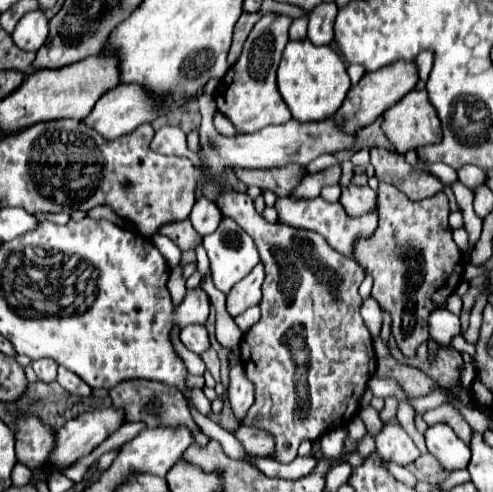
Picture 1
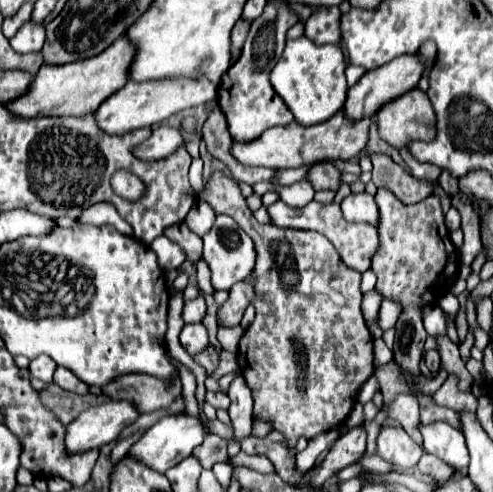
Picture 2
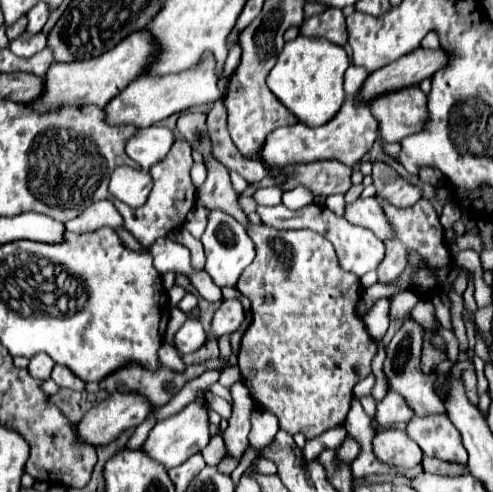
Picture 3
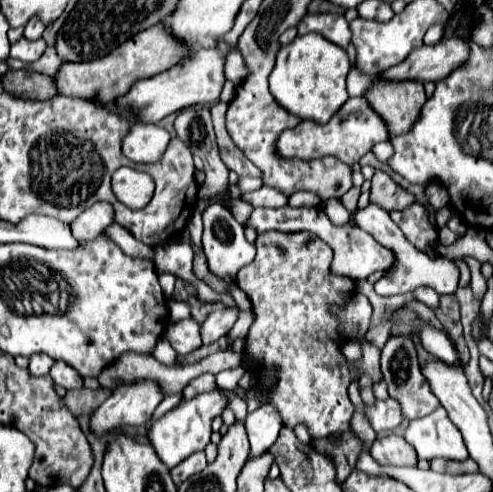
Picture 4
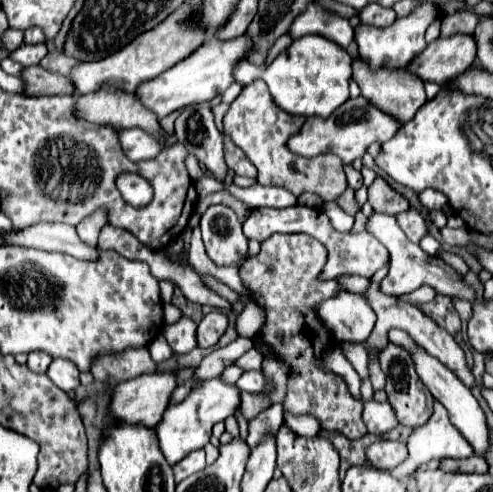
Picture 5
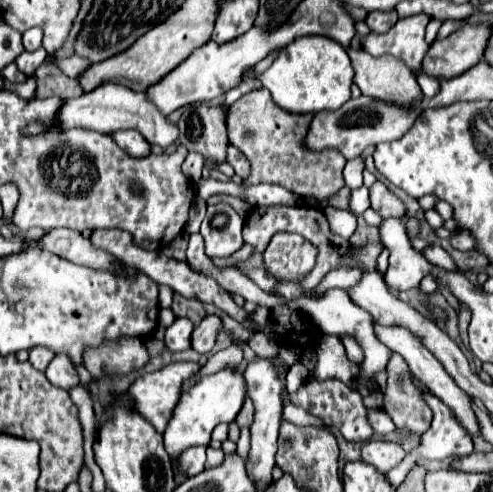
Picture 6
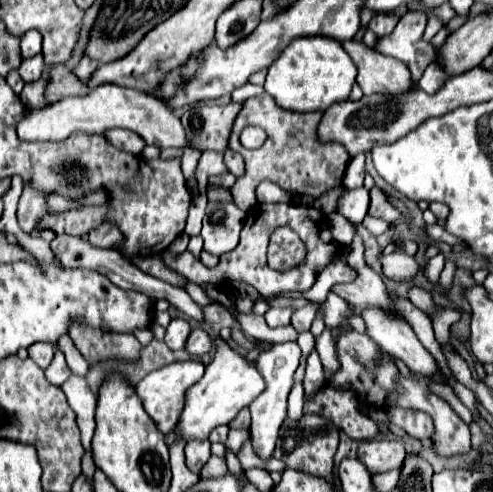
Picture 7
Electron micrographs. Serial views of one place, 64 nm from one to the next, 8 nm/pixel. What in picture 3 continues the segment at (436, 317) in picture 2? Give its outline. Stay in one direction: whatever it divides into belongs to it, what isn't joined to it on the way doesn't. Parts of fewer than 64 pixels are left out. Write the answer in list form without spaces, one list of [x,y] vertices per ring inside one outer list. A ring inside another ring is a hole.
[[[421,299],[411,311],[412,317],[428,331],[436,331],[435,310],[432,303]]]

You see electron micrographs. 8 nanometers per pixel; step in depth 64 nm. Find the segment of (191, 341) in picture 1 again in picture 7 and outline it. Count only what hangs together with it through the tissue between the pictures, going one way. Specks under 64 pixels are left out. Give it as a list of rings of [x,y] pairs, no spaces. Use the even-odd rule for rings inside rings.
[[[174,318],[170,322],[170,326],[166,328],[164,342],[168,344],[170,350],[182,350],[188,336],[190,336],[190,324],[186,320],[182,320],[182,318]]]

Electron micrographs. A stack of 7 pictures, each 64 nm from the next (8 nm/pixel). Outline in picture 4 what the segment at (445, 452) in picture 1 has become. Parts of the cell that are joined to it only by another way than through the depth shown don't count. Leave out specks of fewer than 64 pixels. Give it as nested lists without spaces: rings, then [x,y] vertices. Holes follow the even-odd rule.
[[[438,406],[430,416],[412,420],[406,430],[406,442],[416,450],[418,460],[466,460],[468,450],[458,428],[446,416],[446,410]]]

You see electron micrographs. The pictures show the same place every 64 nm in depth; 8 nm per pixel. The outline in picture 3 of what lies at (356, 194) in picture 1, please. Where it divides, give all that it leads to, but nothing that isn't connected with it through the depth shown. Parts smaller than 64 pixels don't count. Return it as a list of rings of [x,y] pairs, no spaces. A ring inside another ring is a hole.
[[[376,198],[356,200],[354,204],[346,206],[344,218],[356,226],[372,230],[380,240],[388,240],[388,236],[392,236],[392,224],[388,224],[388,218],[384,216],[384,210]]]

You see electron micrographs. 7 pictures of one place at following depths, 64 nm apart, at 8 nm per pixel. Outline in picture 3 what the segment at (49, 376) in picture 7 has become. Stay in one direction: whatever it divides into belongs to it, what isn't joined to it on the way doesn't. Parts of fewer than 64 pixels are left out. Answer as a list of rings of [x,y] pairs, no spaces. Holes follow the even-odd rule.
[[[56,364],[50,378],[60,386],[60,388],[70,388],[70,390],[84,390],[84,382],[68,368],[68,366],[60,366]]]

